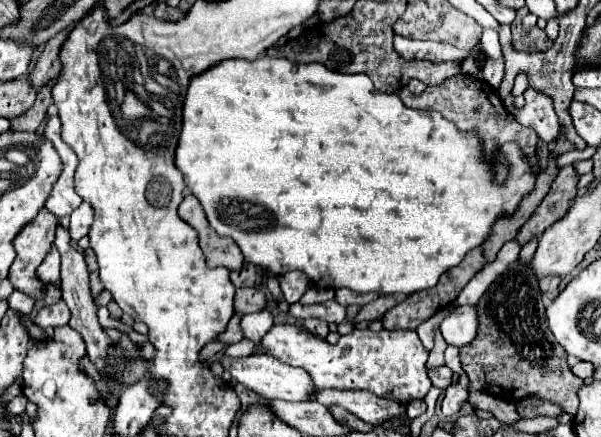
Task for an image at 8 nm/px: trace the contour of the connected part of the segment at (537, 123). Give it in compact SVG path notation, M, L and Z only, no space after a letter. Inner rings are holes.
M528 87L524 91L524 99L526 99L526 105L520 111L514 111L512 95L504 99L504 105L520 125L532 127L542 141L546 141L546 143L554 141L560 135L560 123L552 109L552 99L536 93L532 87Z

